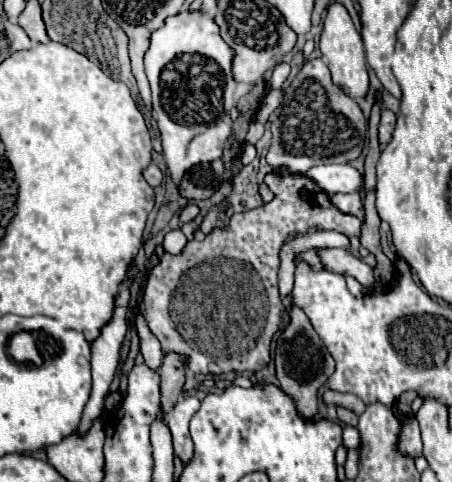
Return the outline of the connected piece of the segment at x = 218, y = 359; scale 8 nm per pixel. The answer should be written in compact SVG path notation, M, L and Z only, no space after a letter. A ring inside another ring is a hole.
M270 171L266 175L266 183L270 183L270 191L274 193L274 199L268 205L232 215L228 229L222 231L216 229L210 235L206 235L204 241L188 241L186 249L180 255L164 253L160 263L148 275L142 301L148 329L160 339L164 353L176 351L180 355L186 355L186 363L192 373L206 375L206 373L230 373L230 371L258 371L270 363L270 343L274 333L280 329L284 317L284 307L278 297L280 249L284 243L292 241L296 235L314 231L340 231L346 235L360 237L364 221L354 215L342 213L328 199L328 195L308 177L284 171ZM248 263L262 279L266 293L252 293L252 271L248 271Z

